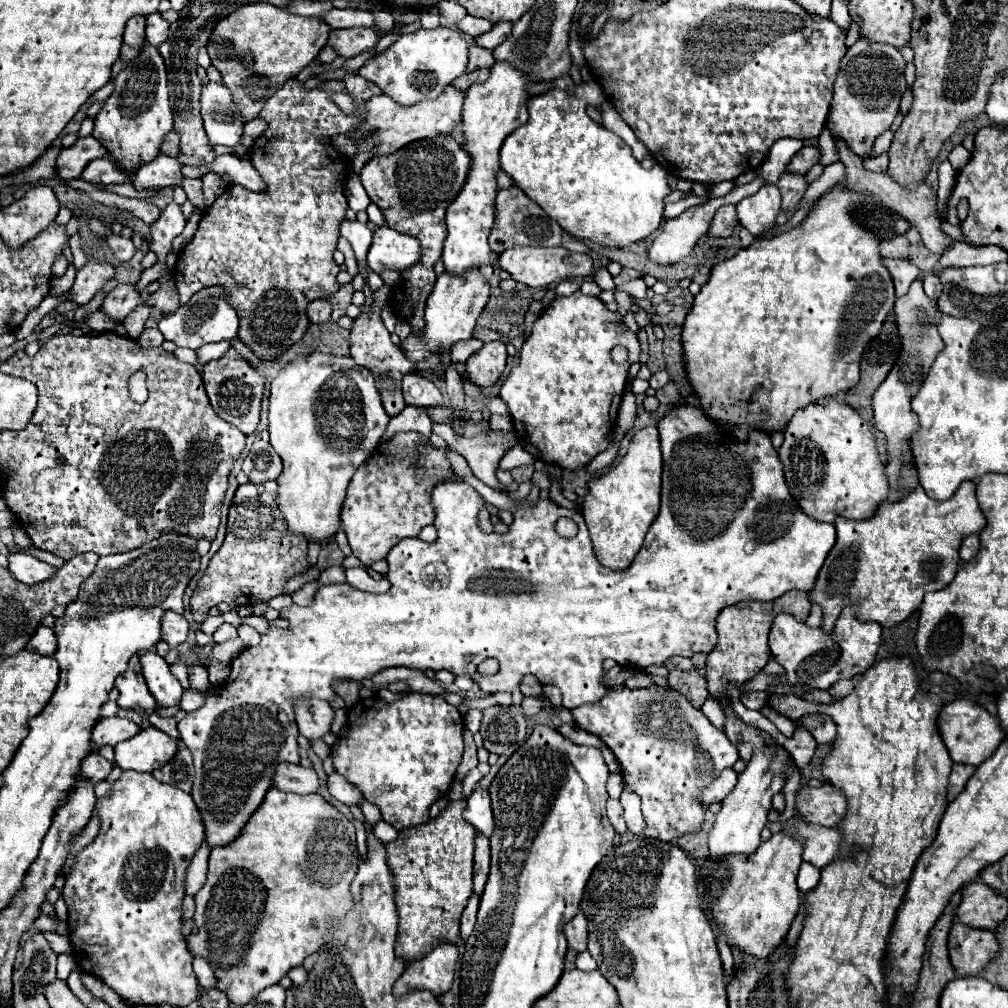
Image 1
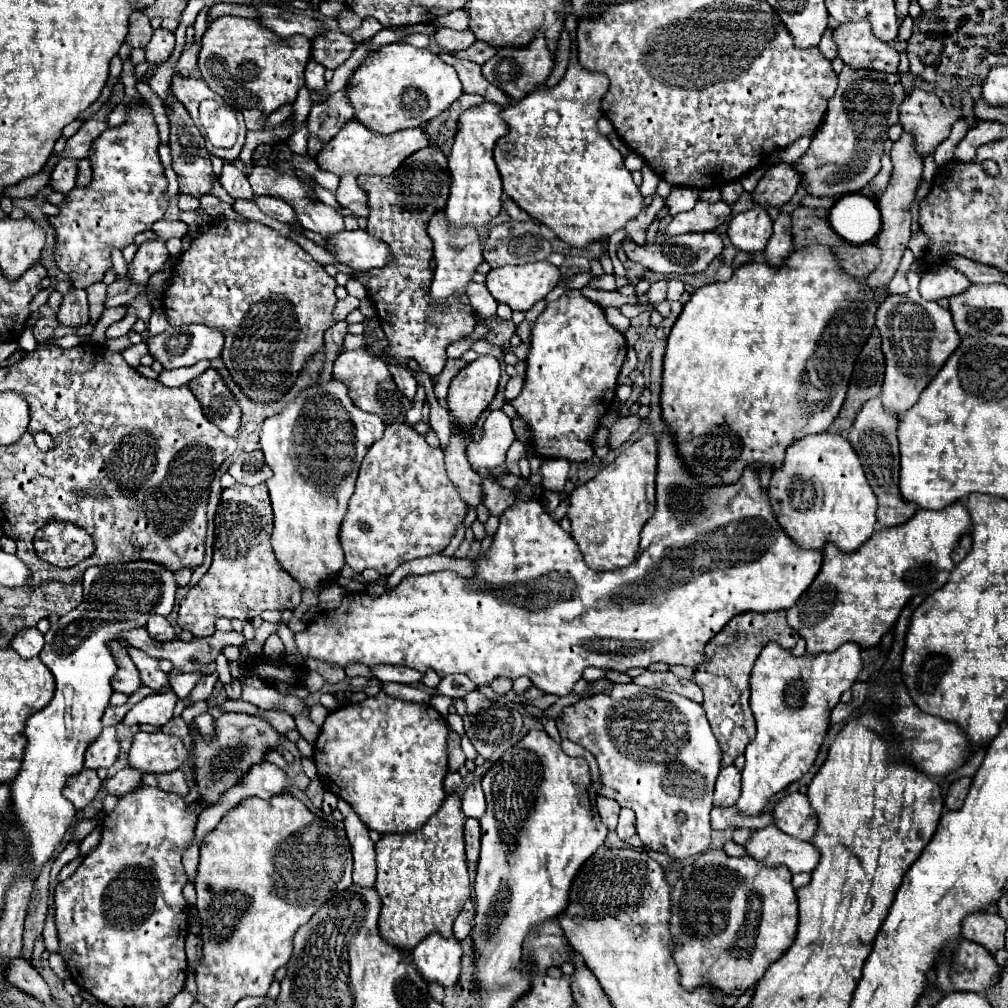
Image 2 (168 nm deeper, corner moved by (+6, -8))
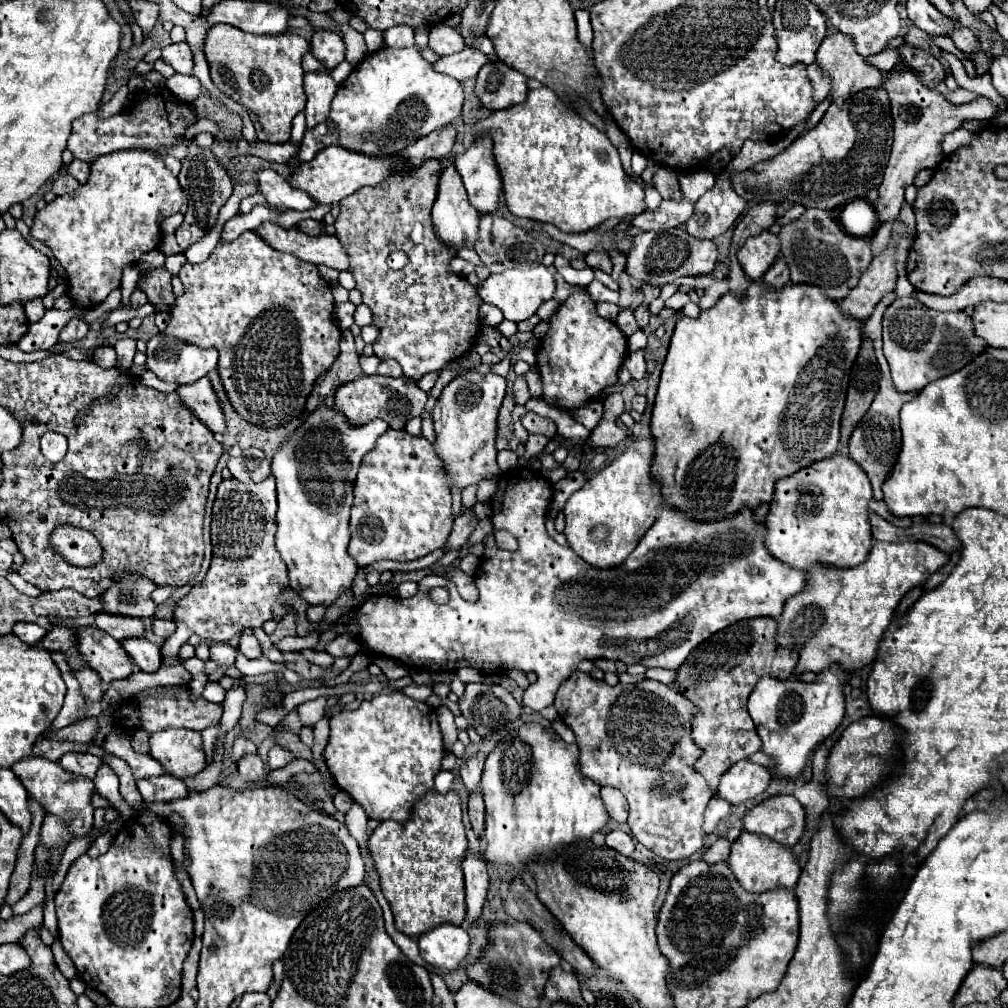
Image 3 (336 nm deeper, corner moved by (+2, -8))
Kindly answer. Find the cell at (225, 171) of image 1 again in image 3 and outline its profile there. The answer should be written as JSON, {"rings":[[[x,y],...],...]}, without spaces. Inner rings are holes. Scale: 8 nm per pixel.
{"rings":[[[302,220],[302,222],[298,224],[298,228],[300,228],[302,232],[306,232],[306,234],[310,234],[310,236],[320,236],[320,234],[324,234],[322,222],[316,222],[316,220]]]}

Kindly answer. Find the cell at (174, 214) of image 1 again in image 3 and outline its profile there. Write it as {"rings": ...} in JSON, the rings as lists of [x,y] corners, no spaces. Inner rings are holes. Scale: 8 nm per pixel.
{"rings":[[[166,268],[150,270],[146,278],[140,279],[140,288],[148,297],[149,302],[156,306],[156,312],[172,312],[176,304],[176,296],[172,294],[172,274]]]}

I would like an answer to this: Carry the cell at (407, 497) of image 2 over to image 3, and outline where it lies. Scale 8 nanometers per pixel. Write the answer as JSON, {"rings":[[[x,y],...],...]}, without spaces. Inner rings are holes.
{"rings":[[[388,430],[374,448],[362,458],[358,476],[354,480],[354,504],[350,516],[352,540],[348,546],[350,556],[360,568],[370,566],[376,560],[410,562],[418,560],[438,548],[442,548],[452,530],[452,494],[446,486],[440,458],[434,454],[432,442],[422,436],[412,436],[406,430]]]}

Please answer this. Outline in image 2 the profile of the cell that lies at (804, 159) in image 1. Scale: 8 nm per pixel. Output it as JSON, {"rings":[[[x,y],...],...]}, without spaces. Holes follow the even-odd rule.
{"rings":[[[774,164],[766,170],[766,174],[760,178],[756,190],[752,192],[752,198],[762,208],[766,206],[784,206],[796,192],[800,184],[800,172],[792,164]]]}

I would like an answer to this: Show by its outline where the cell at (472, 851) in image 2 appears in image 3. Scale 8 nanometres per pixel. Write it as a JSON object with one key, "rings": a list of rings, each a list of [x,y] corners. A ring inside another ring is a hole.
{"rings":[[[472,792],[470,800],[468,800],[468,814],[470,814],[472,830],[480,836],[484,832],[484,800],[482,800],[480,792]]]}

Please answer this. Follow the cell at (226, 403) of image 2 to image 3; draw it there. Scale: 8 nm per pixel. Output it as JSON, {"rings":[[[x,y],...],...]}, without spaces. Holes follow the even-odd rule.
{"rings":[[[200,378],[194,384],[178,386],[176,394],[180,396],[180,402],[188,410],[192,410],[194,416],[198,416],[208,430],[212,430],[212,432],[224,432],[226,430],[222,408],[216,400],[216,394],[214,394],[208,378]]]}

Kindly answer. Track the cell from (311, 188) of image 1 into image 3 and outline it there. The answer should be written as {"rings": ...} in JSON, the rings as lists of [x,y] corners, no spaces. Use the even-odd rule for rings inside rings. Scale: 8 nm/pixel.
{"rings":[[[250,230],[230,244],[218,244],[206,262],[184,264],[178,278],[184,284],[184,294],[176,300],[172,320],[162,334],[186,344],[218,350],[222,386],[242,420],[264,428],[286,426],[304,410],[314,382],[332,368],[340,354],[342,332],[332,320],[334,298],[330,284],[318,274],[314,264],[270,248]]]}

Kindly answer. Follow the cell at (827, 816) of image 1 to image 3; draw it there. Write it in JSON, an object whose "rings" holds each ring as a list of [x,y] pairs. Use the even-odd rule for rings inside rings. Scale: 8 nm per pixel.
{"rings":[[[772,796],[744,816],[744,830],[772,838],[784,848],[794,846],[806,828],[806,812],[794,796]]]}

